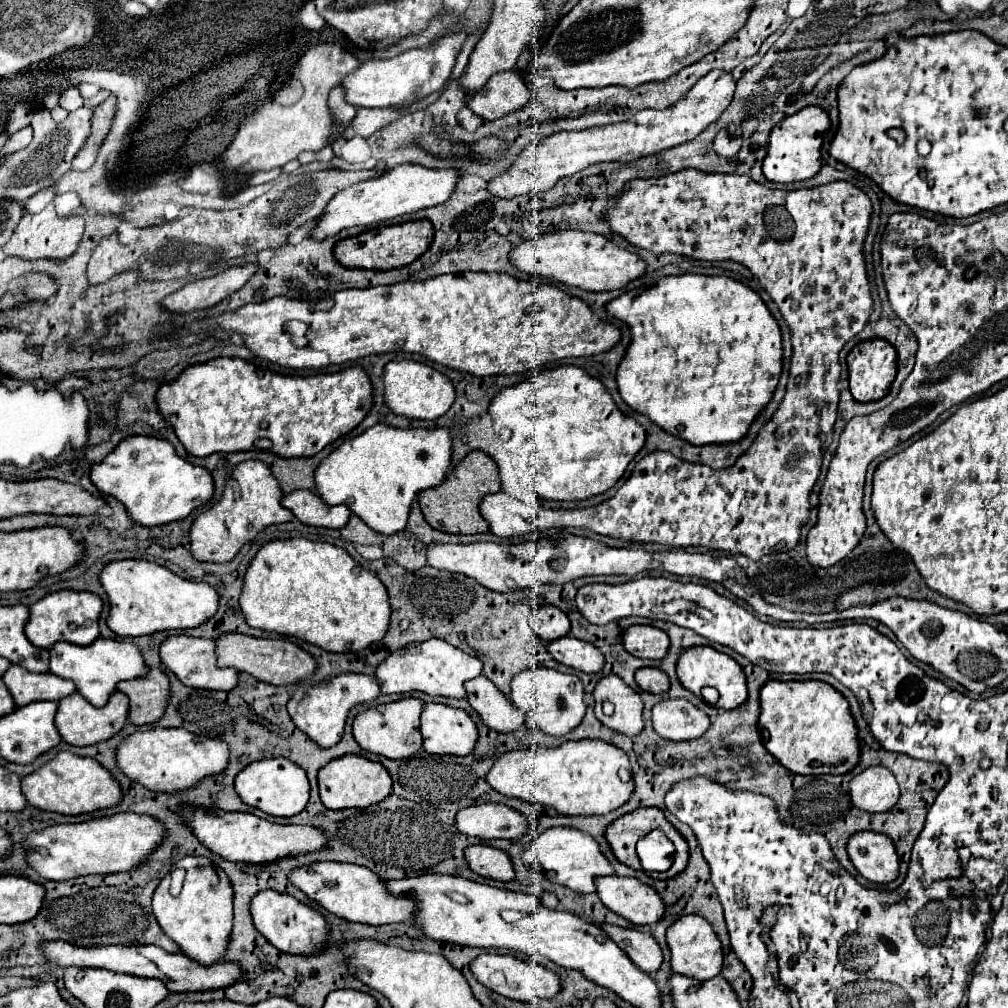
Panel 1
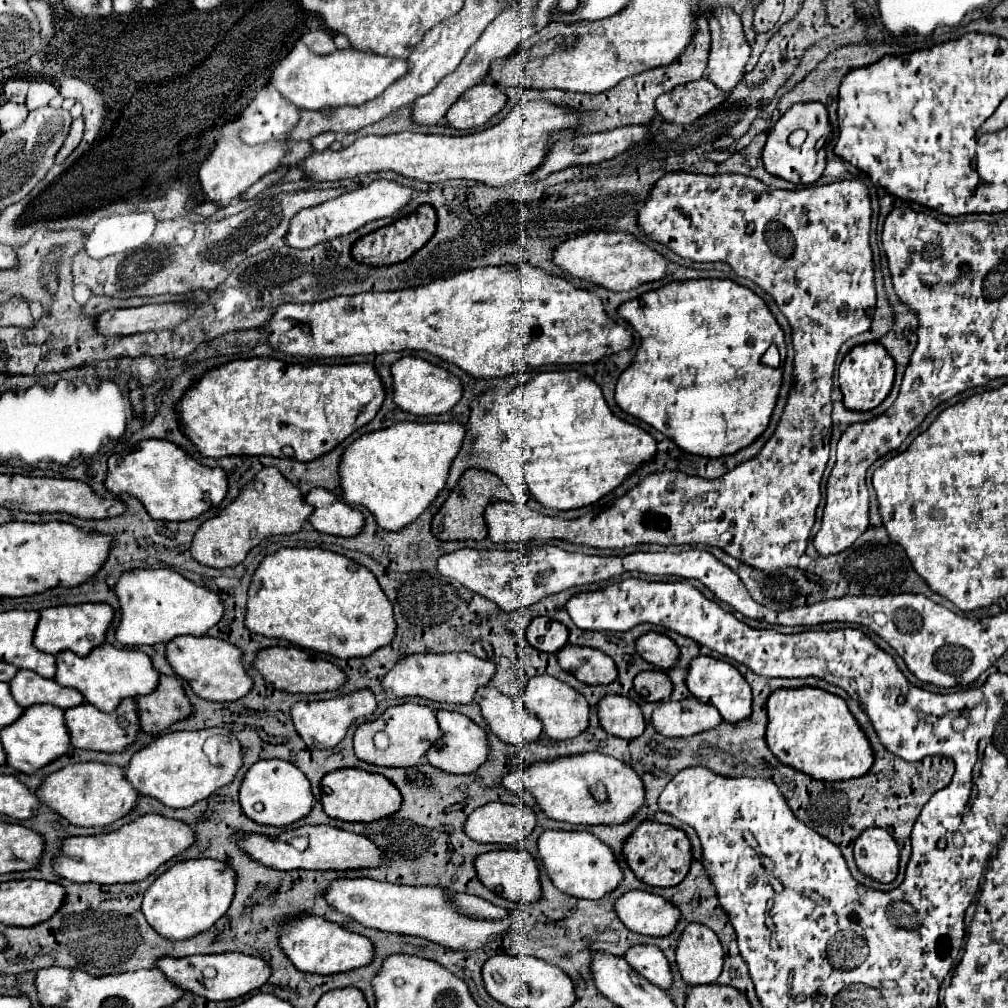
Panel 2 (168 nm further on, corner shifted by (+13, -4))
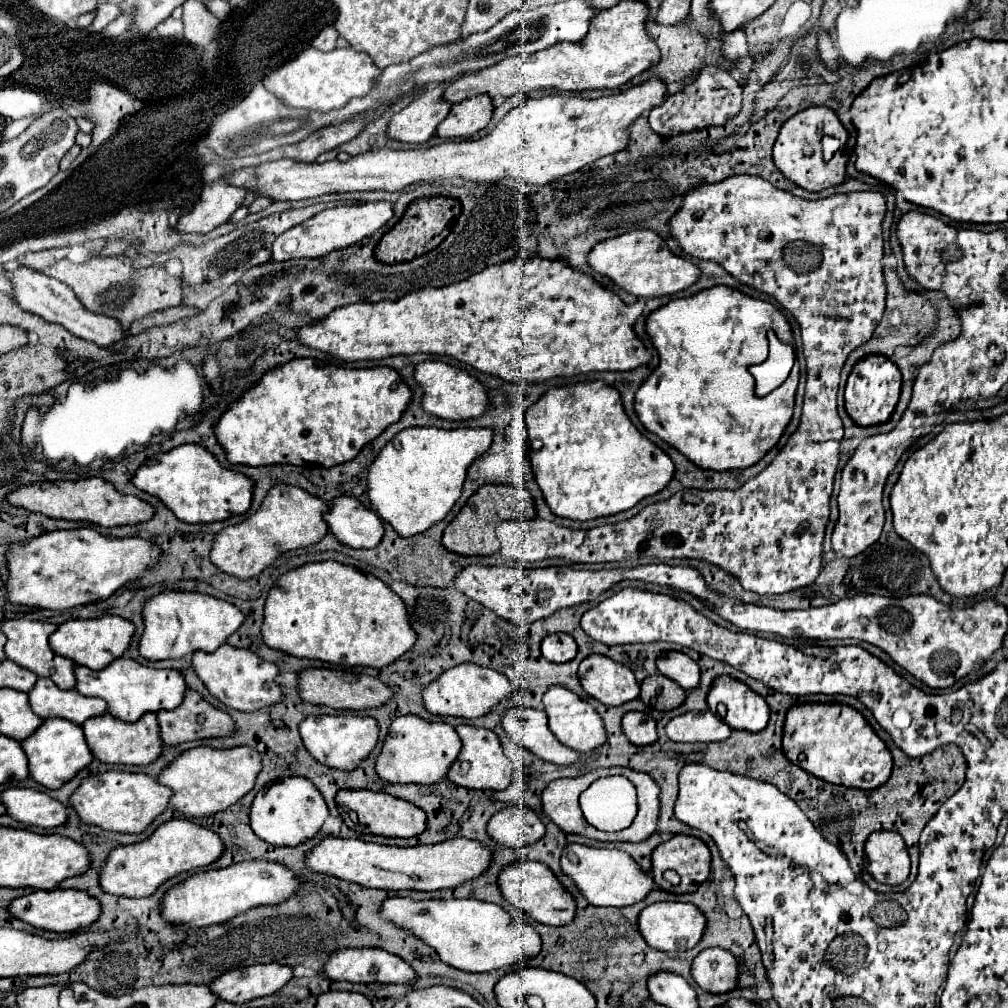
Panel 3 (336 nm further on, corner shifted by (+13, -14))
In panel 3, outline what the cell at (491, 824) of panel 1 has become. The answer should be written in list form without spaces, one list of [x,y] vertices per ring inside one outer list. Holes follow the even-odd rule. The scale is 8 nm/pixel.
[[[511,806],[499,810],[489,820],[487,832],[497,844],[505,848],[519,848],[535,844],[545,834],[545,826],[529,806]]]

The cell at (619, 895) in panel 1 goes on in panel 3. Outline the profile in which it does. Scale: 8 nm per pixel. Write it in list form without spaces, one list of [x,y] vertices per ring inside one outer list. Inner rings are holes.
[[[657,902],[639,912],[637,928],[647,944],[655,950],[663,952],[681,952],[693,948],[705,930],[705,916],[699,908],[685,902]]]

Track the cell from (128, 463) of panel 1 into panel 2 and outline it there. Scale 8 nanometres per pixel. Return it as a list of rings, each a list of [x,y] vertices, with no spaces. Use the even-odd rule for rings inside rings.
[[[143,440],[141,450],[131,448],[123,454],[113,454],[109,458],[109,472],[107,472],[105,486],[113,494],[129,492],[129,494],[137,496],[145,504],[145,508],[149,510],[151,518],[191,520],[191,518],[197,518],[199,514],[203,514],[205,510],[209,510],[211,506],[219,506],[227,494],[229,484],[227,484],[227,472],[223,468],[207,468],[207,466],[199,464],[193,456],[189,456],[177,444],[173,444],[169,440]]]

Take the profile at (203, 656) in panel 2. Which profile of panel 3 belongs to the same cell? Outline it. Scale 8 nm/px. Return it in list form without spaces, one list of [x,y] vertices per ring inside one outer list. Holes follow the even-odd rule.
[[[221,644],[217,652],[193,652],[191,668],[199,676],[199,680],[205,684],[209,694],[233,710],[255,712],[279,702],[283,696],[281,688],[275,682],[277,666],[259,658],[251,650],[239,650],[229,644]]]

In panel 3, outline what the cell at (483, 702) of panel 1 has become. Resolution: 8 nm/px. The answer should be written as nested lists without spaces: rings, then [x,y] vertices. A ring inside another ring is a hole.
[[[509,708],[501,716],[503,730],[513,742],[529,748],[535,756],[553,764],[573,764],[579,752],[565,748],[549,730],[547,716],[539,708]]]

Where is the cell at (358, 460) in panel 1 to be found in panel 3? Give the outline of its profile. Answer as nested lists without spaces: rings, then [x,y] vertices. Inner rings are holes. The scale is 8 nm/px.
[[[405,428],[393,440],[385,444],[373,464],[367,468],[367,498],[371,508],[393,526],[399,536],[415,536],[431,528],[431,524],[443,520],[451,506],[461,496],[461,486],[465,482],[465,472],[469,464],[483,454],[491,444],[489,428]]]

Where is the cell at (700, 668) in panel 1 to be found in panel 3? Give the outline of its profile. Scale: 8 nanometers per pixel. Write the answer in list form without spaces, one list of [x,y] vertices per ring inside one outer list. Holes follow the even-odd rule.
[[[719,676],[711,684],[711,690],[707,694],[707,706],[713,714],[717,704],[723,704],[727,708],[723,720],[733,730],[759,732],[769,722],[767,702],[751,688],[747,688],[743,682],[733,680],[729,676]]]

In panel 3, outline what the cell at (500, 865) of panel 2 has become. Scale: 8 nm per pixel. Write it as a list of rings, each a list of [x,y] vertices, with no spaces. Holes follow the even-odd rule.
[[[519,862],[519,864],[509,864],[499,872],[497,878],[499,890],[503,898],[527,912],[533,920],[549,926],[563,926],[573,920],[575,916],[575,902],[573,898],[565,892],[565,888],[559,884],[559,880],[553,876],[553,872],[543,864],[543,862]]]

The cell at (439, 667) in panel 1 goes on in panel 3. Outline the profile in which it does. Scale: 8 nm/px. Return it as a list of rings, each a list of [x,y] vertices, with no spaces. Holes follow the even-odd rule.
[[[459,664],[445,670],[439,678],[423,688],[423,706],[431,714],[439,716],[459,716],[459,718],[479,718],[485,716],[497,702],[511,694],[511,684],[499,672],[477,664]]]

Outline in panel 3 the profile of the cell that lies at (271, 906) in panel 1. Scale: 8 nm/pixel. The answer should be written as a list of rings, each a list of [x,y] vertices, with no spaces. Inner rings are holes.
[[[343,948],[323,964],[323,976],[333,982],[411,982],[415,972],[399,956],[379,948]]]

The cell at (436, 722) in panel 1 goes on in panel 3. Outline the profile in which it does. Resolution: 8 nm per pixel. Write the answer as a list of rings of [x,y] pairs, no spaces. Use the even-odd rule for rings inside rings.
[[[465,724],[457,726],[455,732],[459,732],[459,738],[463,742],[461,756],[457,758],[457,762],[469,762],[469,772],[467,774],[459,774],[457,768],[451,768],[447,780],[455,782],[459,786],[465,786],[465,788],[473,788],[473,790],[479,790],[479,788],[503,790],[503,788],[507,788],[509,782],[511,782],[513,764],[503,754],[503,748],[499,744],[499,738],[491,730],[487,730],[487,728],[475,728],[475,726],[465,726]]]

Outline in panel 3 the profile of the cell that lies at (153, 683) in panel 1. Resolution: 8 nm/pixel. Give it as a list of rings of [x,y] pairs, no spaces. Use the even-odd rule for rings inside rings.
[[[187,690],[185,702],[177,708],[157,712],[157,722],[161,740],[167,746],[211,736],[229,736],[233,732],[229,714],[225,716],[225,712],[209,706],[195,690]]]

